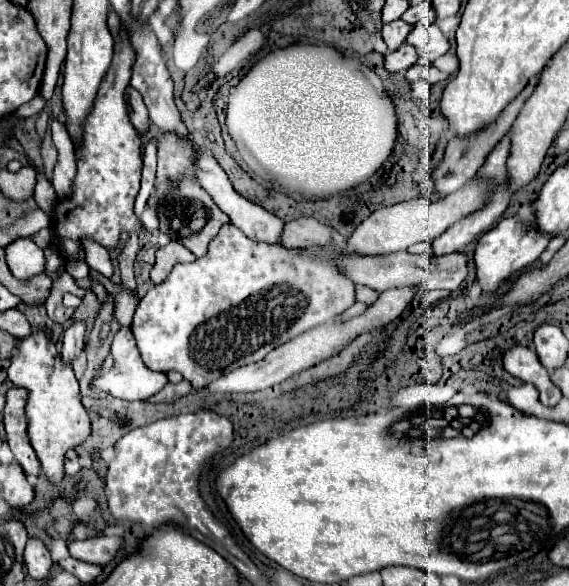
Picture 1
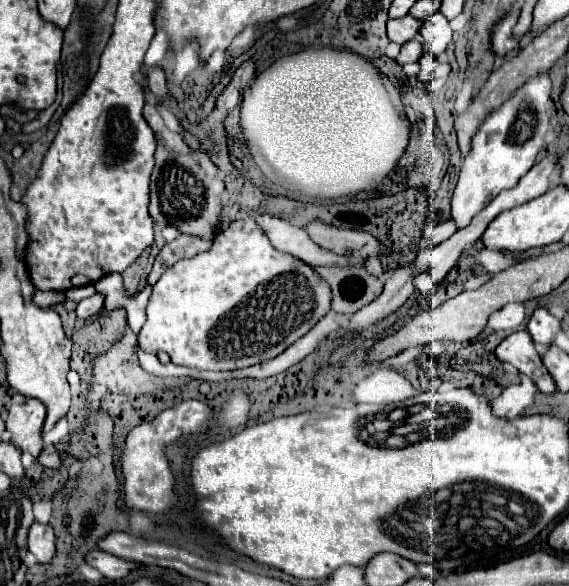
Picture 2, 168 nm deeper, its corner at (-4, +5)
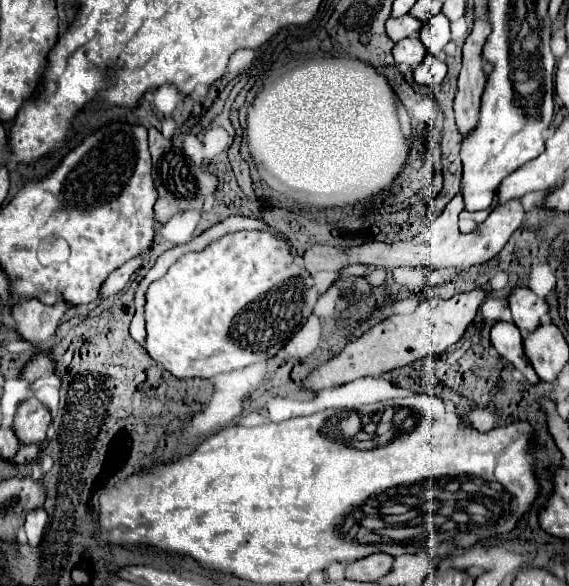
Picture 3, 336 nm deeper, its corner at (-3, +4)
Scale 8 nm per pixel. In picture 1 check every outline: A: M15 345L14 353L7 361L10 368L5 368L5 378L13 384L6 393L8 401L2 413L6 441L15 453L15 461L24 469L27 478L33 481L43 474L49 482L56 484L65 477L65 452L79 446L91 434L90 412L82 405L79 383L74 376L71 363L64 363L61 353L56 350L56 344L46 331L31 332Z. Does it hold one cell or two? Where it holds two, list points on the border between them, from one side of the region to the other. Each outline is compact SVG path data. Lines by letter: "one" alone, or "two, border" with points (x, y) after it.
A: two, border (13, 387), (22, 387), (27, 392), (26, 432), (42, 473)

